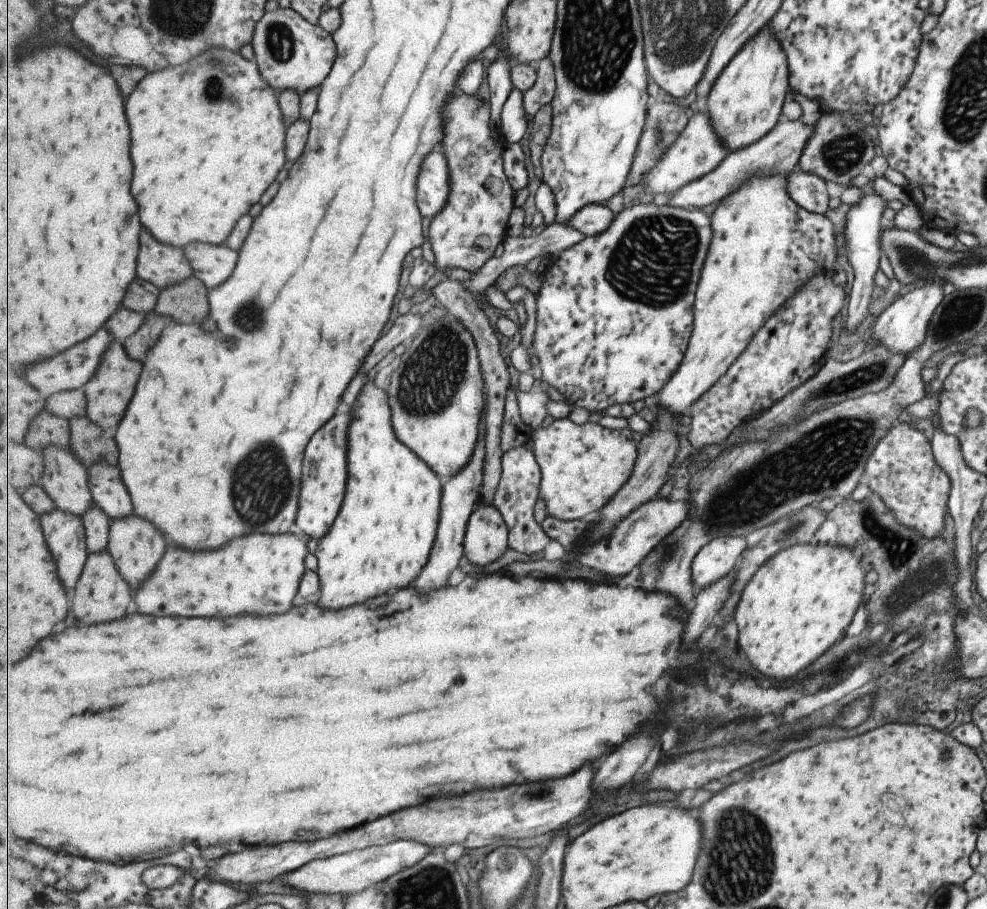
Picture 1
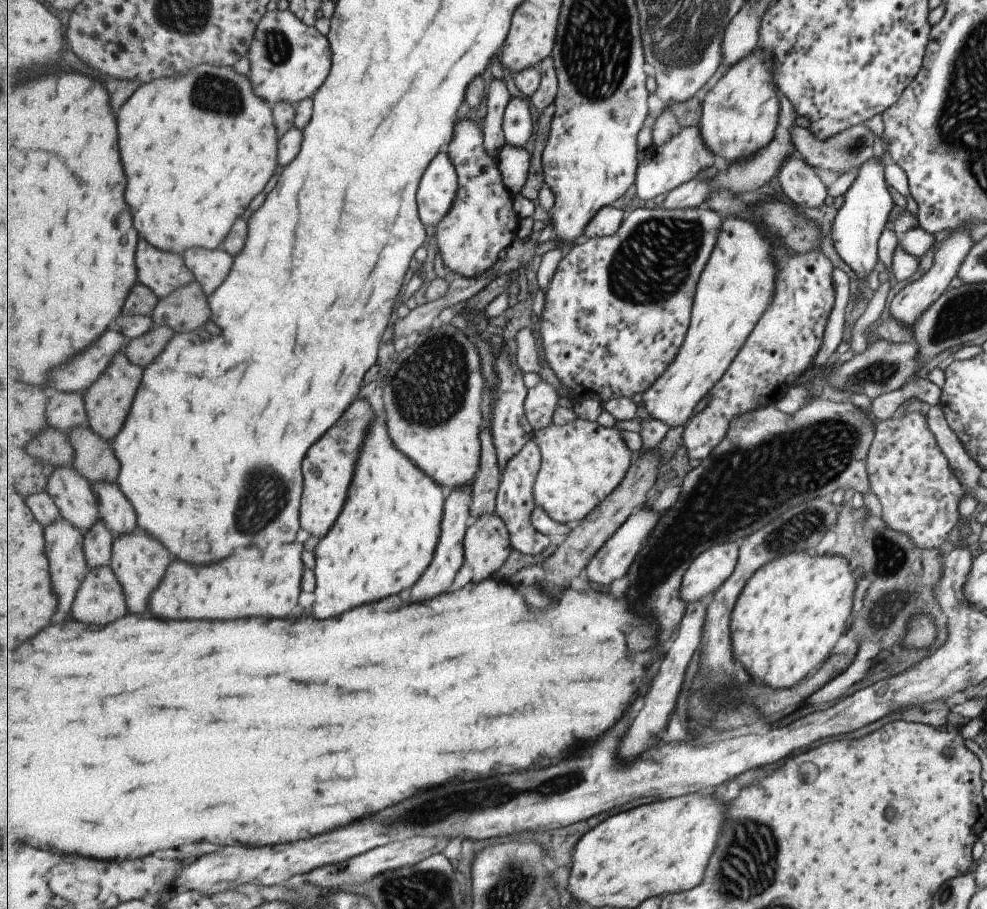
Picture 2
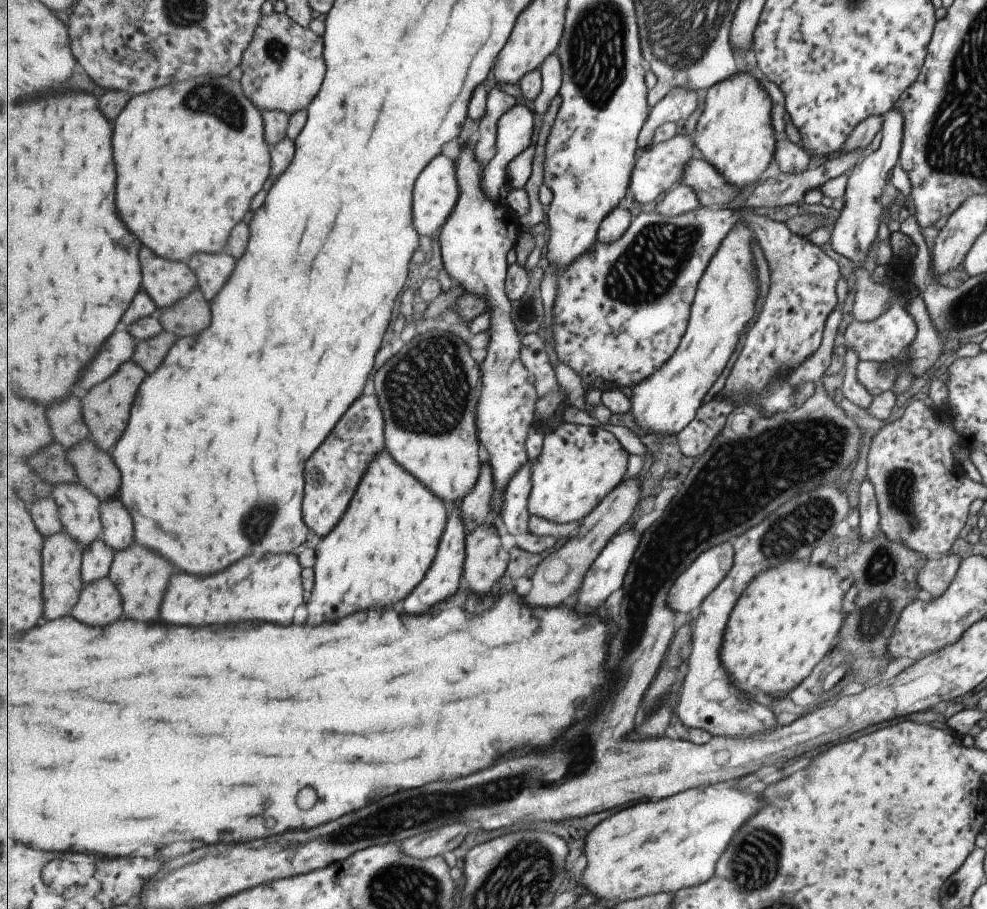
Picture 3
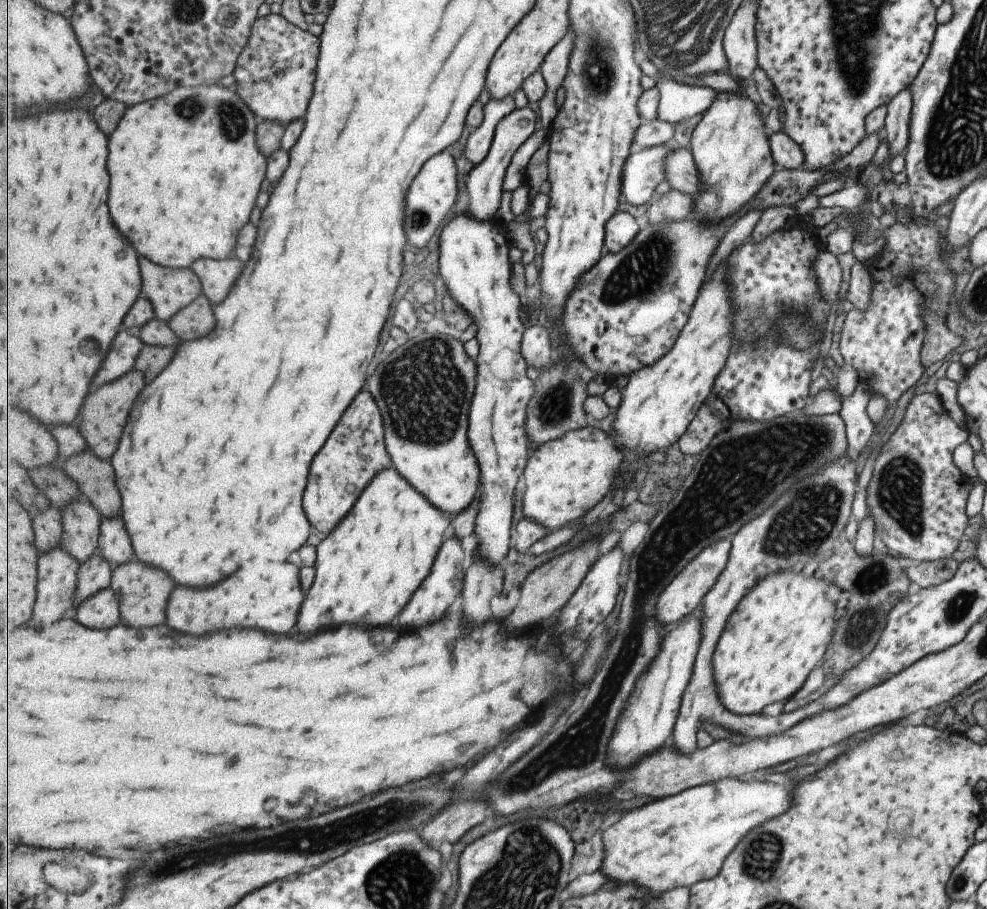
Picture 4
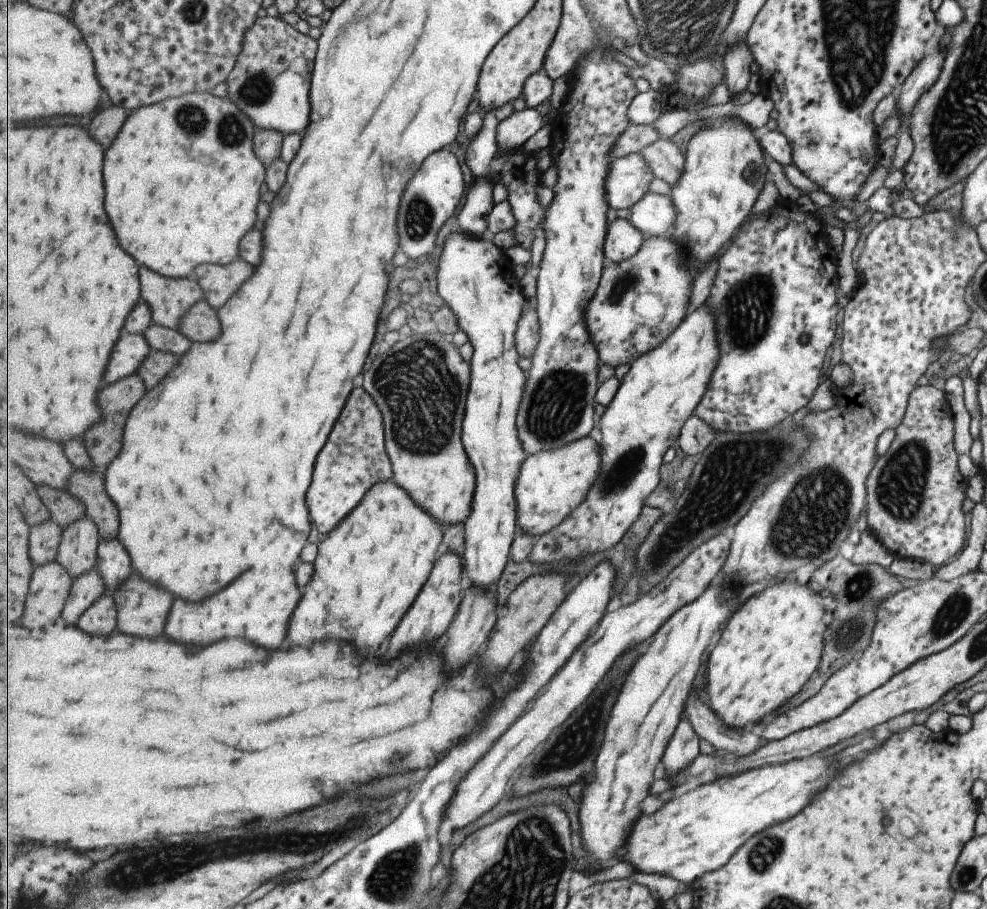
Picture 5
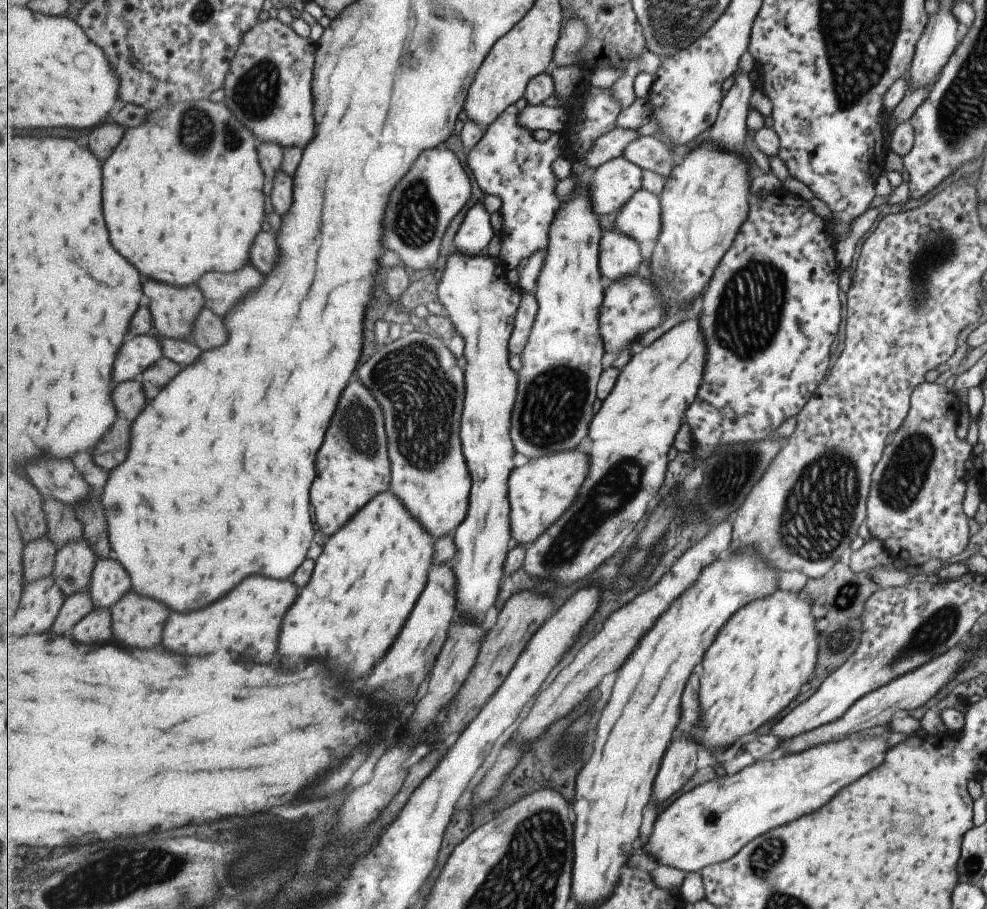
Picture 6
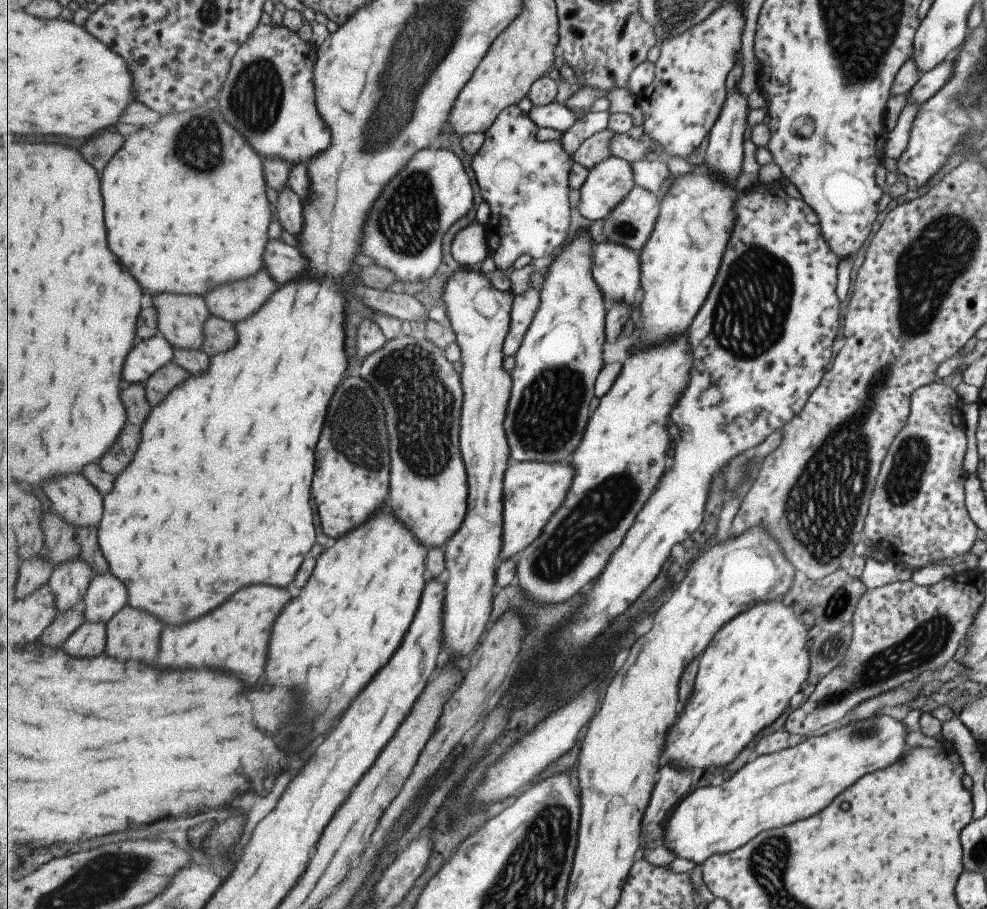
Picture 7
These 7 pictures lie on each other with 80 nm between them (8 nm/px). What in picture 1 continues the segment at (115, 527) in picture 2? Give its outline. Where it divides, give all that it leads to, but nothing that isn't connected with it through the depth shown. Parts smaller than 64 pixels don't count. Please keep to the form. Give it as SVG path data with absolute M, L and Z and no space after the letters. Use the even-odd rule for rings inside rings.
M107 462L88 467L90 490L95 503L110 520L127 518L133 512L133 502L121 478L121 468Z

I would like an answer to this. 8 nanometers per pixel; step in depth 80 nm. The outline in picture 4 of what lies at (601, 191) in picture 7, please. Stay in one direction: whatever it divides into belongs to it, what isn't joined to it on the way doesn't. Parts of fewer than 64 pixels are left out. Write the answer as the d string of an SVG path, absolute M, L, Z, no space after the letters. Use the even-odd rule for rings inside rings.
M676 144L655 146L629 156L621 180L620 202L643 206L651 201L657 186L665 180L665 164L671 145Z

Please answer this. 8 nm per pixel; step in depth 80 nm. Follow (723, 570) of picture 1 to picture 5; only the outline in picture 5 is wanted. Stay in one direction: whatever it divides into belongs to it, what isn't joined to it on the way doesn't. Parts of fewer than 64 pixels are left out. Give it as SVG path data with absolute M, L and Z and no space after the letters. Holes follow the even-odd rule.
M732 533L720 534L712 538L708 543L702 544L692 553L688 559L677 567L668 578L657 585L651 593L643 596L639 602L635 602L629 608L621 608L613 614L607 614L601 622L599 630L575 652L575 656L569 660L569 664L557 674L557 678L551 682L549 690L545 690L537 700L531 712L527 712L523 718L519 718L511 730L495 742L489 754L479 760L479 764L469 772L469 776L463 780L463 784L457 786L457 794L453 796L445 818L453 822L455 830L461 830L487 812L491 812L505 796L509 788L509 780L515 776L515 772L521 768L521 764L527 760L533 750L543 744L551 732L563 724L571 712L591 696L591 692L597 688L601 676L609 670L609 666L615 662L615 656L623 654L633 642L641 644L647 642L667 620L670 620L680 609L694 604L721 575L732 546Z

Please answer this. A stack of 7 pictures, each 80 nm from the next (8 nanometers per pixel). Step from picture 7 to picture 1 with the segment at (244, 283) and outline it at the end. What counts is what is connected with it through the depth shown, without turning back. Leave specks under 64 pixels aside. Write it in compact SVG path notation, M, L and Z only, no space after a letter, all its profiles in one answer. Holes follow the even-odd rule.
M227 243L221 245L189 244L185 248L189 264L193 266L193 274L207 286L215 290L227 282L237 266L239 253L229 248Z

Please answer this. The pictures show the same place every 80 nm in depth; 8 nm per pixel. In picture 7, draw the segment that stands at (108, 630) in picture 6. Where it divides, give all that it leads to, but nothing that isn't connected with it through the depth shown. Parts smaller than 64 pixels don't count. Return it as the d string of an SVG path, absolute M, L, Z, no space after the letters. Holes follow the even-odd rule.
M85 622L65 642L71 656L99 656L107 644L108 626L103 622Z

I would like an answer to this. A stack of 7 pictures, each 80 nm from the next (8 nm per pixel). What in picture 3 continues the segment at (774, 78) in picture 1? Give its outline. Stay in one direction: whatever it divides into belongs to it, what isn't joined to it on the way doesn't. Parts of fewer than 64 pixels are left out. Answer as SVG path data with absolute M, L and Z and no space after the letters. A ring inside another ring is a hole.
M749 71L739 73L712 86L704 100L704 110L693 134L702 158L713 163L730 183L747 186L765 172L773 154L773 128L771 128L771 100L765 88Z

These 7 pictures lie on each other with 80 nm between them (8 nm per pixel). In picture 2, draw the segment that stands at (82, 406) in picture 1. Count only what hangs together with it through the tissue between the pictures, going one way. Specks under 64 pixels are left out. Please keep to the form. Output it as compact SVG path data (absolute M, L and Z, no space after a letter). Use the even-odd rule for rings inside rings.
M52 392L46 408L48 424L67 431L77 427L89 427L88 410L82 393Z

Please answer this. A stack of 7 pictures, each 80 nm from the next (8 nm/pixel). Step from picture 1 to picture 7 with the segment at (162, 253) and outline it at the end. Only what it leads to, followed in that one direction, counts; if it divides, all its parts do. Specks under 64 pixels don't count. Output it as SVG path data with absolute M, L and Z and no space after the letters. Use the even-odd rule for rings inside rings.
M155 296L159 312L159 331L175 348L201 350L205 342L205 324L211 316L205 296Z

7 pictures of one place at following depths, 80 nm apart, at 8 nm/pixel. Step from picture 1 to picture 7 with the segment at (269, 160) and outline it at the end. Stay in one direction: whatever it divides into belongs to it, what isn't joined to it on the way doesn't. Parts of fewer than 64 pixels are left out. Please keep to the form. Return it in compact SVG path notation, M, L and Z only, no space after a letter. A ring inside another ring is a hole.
M197 106L185 112L173 112L169 115L161 116L161 120L149 128L143 128L135 134L131 134L125 142L125 148L117 152L117 156L107 164L103 172L103 188L105 188L105 220L109 228L109 246L133 272L137 272L137 280L145 284L145 290L151 294L175 294L175 296L207 296L213 288L229 284L229 282L239 282L243 278L249 278L257 274L265 262L263 262L263 250L269 238L269 224L273 218L271 212L271 202L267 196L267 182L264 174L264 160L255 152L253 146L247 142L247 138L233 128L231 124L225 122L221 110L207 108L207 106Z

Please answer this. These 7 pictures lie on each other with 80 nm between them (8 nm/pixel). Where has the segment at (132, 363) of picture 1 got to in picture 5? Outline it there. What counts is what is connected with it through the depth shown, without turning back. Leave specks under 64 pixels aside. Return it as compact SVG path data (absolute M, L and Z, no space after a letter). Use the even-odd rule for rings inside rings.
M133 374L133 376L125 378L125 380L119 380L119 382L115 382L115 384L111 384L111 386L107 386L107 388L101 390L99 406L103 410L103 418L101 418L99 424L95 424L89 430L89 434L85 436L85 440L83 441L84 444L87 444L91 459L96 466L99 466L99 470L105 471L105 468L101 468L101 466L111 464L119 456L119 452L123 448L123 428L125 428L125 422L127 422L131 410L137 406L137 402L143 396L145 396L145 382L137 374Z

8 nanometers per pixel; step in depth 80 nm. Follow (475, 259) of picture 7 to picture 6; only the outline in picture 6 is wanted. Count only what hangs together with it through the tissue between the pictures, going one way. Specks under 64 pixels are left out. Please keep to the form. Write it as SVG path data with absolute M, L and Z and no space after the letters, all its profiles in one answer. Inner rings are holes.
M483 202L475 204L467 212L459 232L455 236L455 250L467 256L479 256L485 254L487 246L495 234L491 228L491 216Z

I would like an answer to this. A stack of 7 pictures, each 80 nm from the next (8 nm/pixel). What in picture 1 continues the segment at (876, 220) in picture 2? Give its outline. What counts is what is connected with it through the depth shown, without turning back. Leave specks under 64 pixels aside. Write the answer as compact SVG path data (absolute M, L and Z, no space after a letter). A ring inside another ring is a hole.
M873 186L859 188L859 190L862 192L862 197L858 202L851 204L844 216L842 251L845 252L847 263L853 270L853 284L849 295L846 296L846 305L842 311L843 326L847 334L851 334L867 316L871 303L871 290L874 287L873 277L878 269L881 255L881 248L879 248L880 219L883 217L882 212L888 208L887 202L875 193Z

